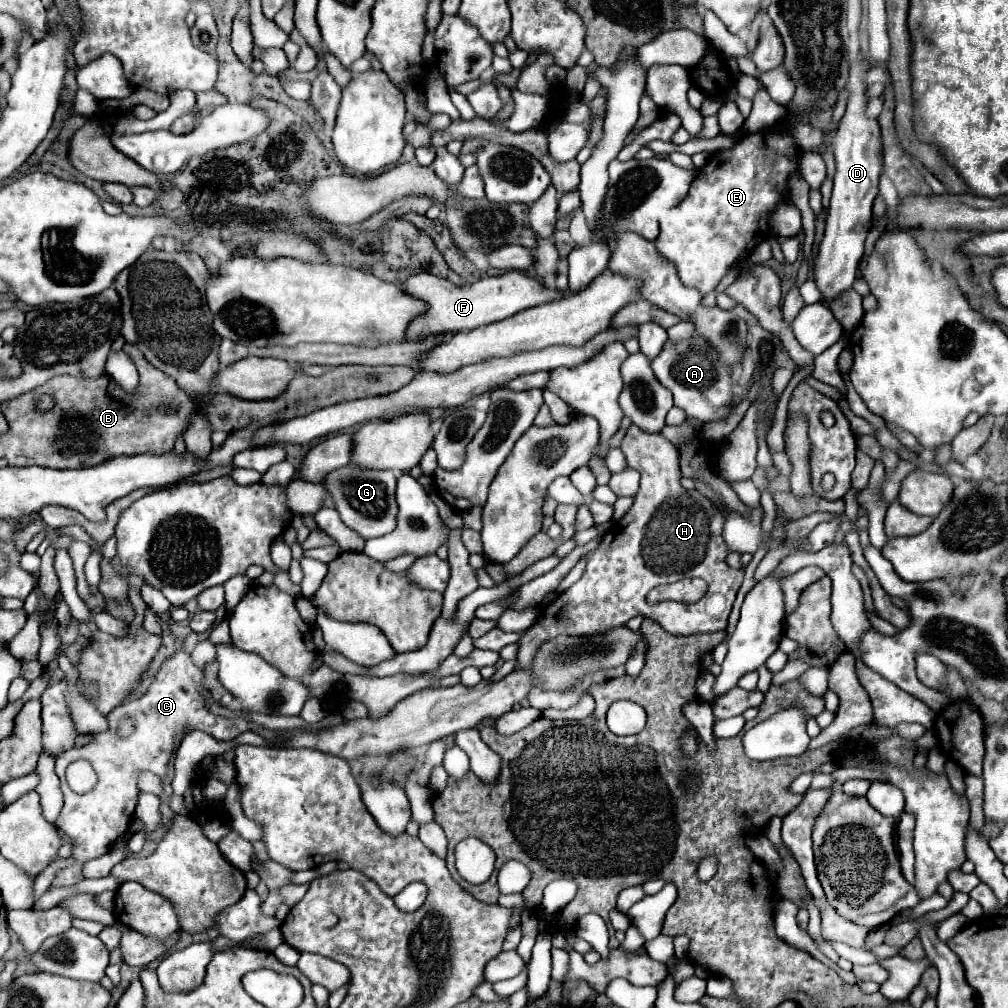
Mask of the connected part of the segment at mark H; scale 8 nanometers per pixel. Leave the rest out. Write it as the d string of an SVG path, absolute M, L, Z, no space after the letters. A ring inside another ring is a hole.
M630 425L620 449L628 467L640 473L640 491L630 511L602 535L602 541L592 553L586 553L586 569L582 577L552 601L540 619L520 639L518 661L524 669L532 665L536 649L558 635L584 637L598 635L620 627L632 617L650 617L674 635L696 635L724 631L732 603L742 585L744 573L726 565L728 545L722 539L724 515L720 509L700 495L680 487L678 447L664 435L650 435ZM684 577L700 577L708 583L708 595L692 605L676 601L660 601L650 605L646 601L650 589Z

